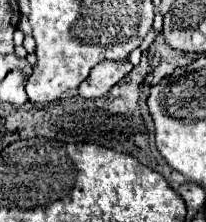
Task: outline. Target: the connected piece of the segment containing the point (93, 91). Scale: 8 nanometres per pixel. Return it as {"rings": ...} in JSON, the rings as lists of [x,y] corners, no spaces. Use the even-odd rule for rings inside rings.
{"rings":[[[124,59],[122,63],[114,63],[114,61],[98,63],[90,71],[90,77],[78,87],[78,93],[86,99],[104,97],[110,91],[110,87],[116,85],[130,69],[132,69],[132,63],[128,59]]]}

